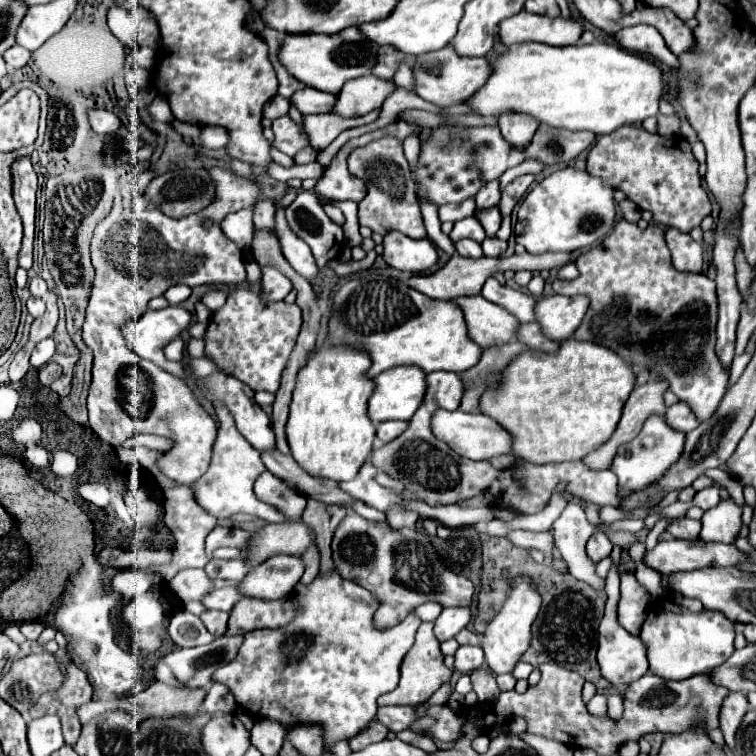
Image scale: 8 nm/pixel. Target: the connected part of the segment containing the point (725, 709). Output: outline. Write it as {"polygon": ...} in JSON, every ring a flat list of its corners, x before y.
{"polygon":[[730,691,728,697,722,701,720,707,720,729,724,733,726,745,732,749,734,745,734,733,744,717,744,713,748,711,748,699,744,695,744,691]]}

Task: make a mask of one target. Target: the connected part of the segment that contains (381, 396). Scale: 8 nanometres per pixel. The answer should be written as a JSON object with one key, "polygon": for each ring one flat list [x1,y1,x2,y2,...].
{"polygon":[[406,365,406,367,392,367,384,373,380,373,378,377,374,377,374,393,368,399,368,417,374,423,380,421,388,421,388,419,400,419,400,421,408,421,412,417,412,413,418,409,422,397,424,397,424,377,420,373,420,369,416,369,414,365]]}

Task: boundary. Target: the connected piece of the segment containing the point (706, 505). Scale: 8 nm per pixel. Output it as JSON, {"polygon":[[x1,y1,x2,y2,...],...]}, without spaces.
{"polygon":[[714,483,714,485,698,491,696,497,694,497,694,501,692,501,692,505,698,505,704,511,716,507,718,505,718,499,720,499,720,489,722,489,722,485,720,483]]}

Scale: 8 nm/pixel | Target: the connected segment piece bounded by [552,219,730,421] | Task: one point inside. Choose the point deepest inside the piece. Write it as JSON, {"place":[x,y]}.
{"place":[632,285]}

